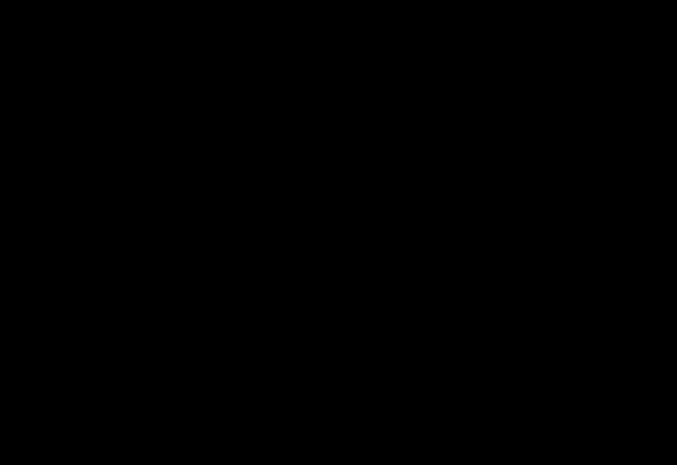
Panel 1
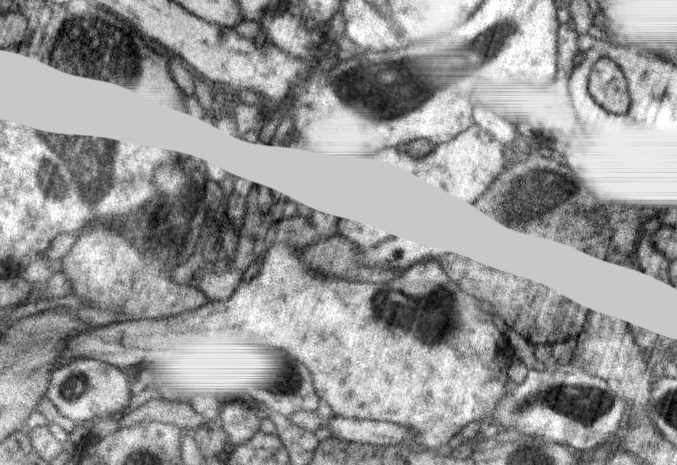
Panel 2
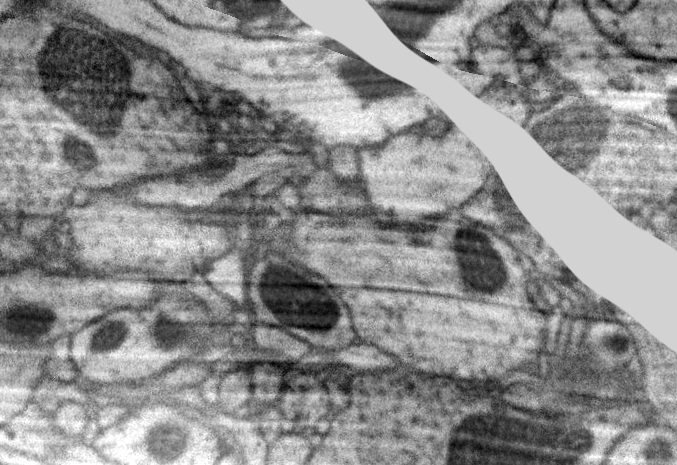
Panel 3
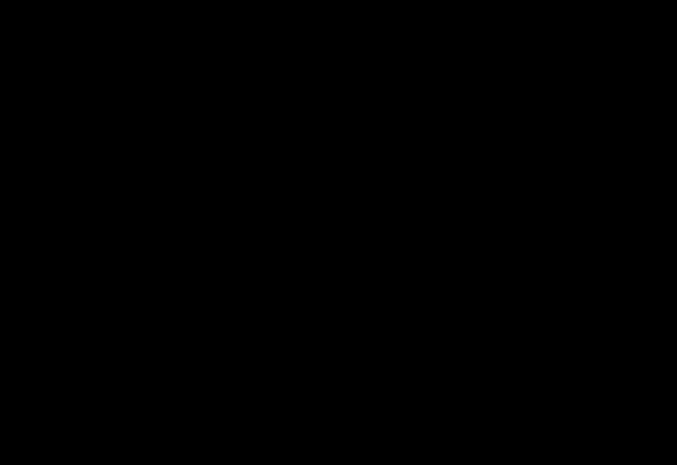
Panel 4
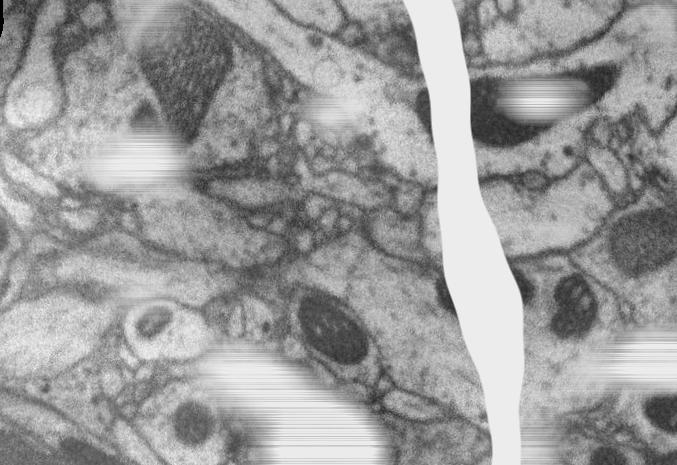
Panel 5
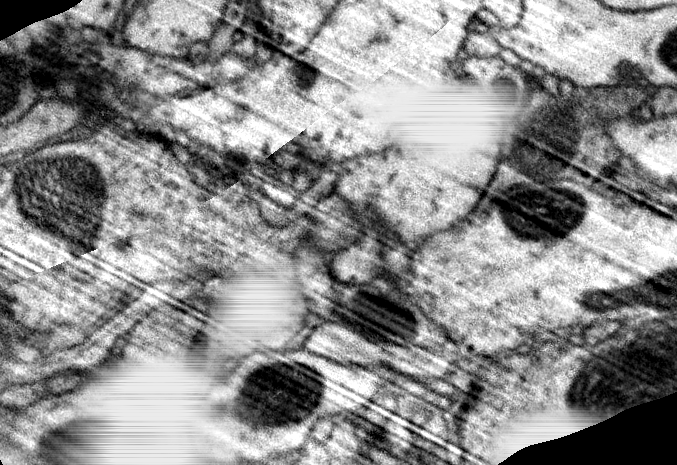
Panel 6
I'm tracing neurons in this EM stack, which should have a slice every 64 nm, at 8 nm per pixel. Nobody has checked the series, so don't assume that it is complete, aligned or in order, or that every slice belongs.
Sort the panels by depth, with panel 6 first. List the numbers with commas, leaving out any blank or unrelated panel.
6, 3, 5, 2

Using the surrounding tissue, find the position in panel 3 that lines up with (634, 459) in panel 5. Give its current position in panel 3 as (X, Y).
(576, 397)

